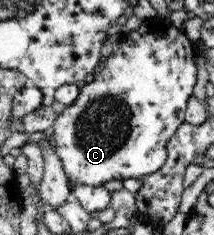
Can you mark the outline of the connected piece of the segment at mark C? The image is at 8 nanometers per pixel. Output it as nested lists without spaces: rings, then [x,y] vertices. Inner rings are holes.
[[[167,21],[146,22],[124,35],[117,50],[107,57],[103,71],[80,88],[79,97],[55,119],[51,128],[56,154],[72,184],[101,185],[107,180],[139,178],[157,172],[167,161],[167,140],[185,122],[187,100],[197,80],[197,44]]]

